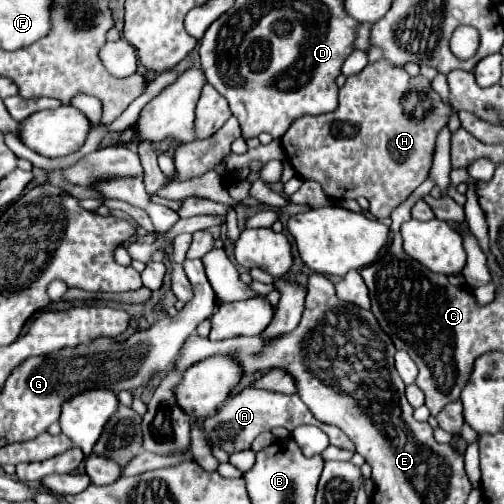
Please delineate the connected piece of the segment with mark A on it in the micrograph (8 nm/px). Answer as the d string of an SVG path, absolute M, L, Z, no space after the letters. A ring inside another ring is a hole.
M244 388L240 394L230 396L228 402L216 414L212 414L206 422L202 422L204 432L206 432L206 438L210 442L214 442L214 438L216 438L220 444L224 444L224 448L228 452L230 450L246 450L246 448L250 448L252 440L258 434L262 434L266 430L272 430L276 426L294 430L294 428L298 428L302 424L314 424L320 430L324 430L328 434L332 446L338 446L338 448L344 448L344 450L354 450L352 440L340 428L316 420L312 416L312 412L308 410L308 406L296 394L284 396L284 394L276 394L276 392L264 392L264 390L258 390L258 388Z

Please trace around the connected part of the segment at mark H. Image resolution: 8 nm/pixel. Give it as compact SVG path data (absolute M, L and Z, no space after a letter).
M380 58L362 72L348 76L340 88L340 106L334 112L298 118L282 136L282 146L298 176L318 182L326 196L336 200L364 196L370 202L370 212L382 220L428 178L436 152L436 136L448 124L450 114L450 106L432 90L428 78L410 76L404 68L396 68Z

